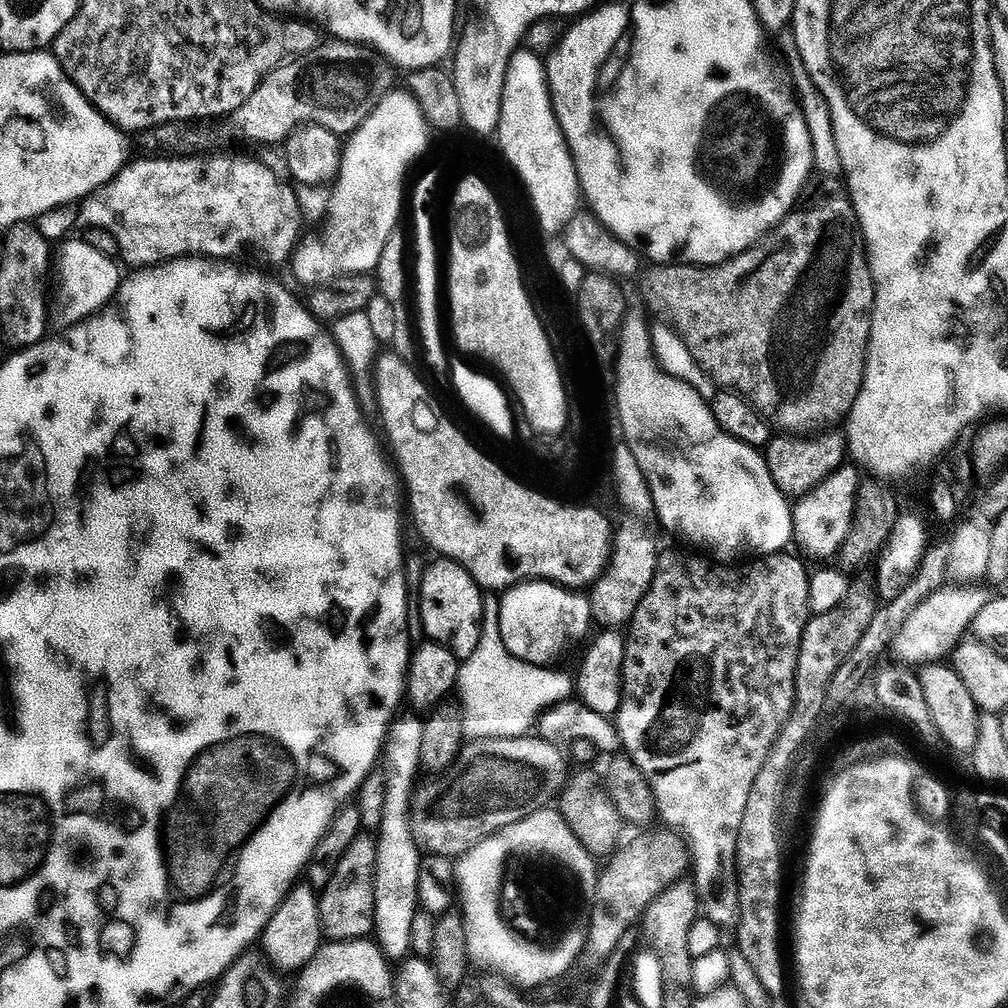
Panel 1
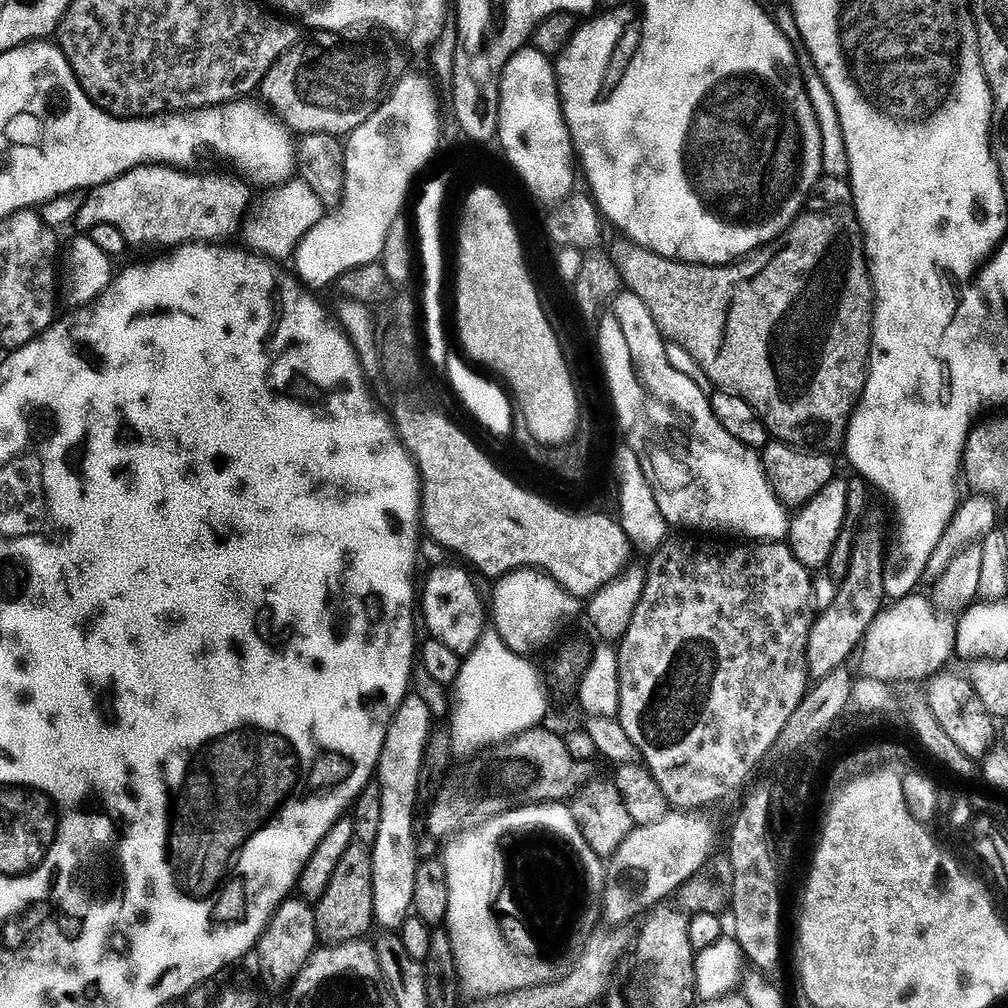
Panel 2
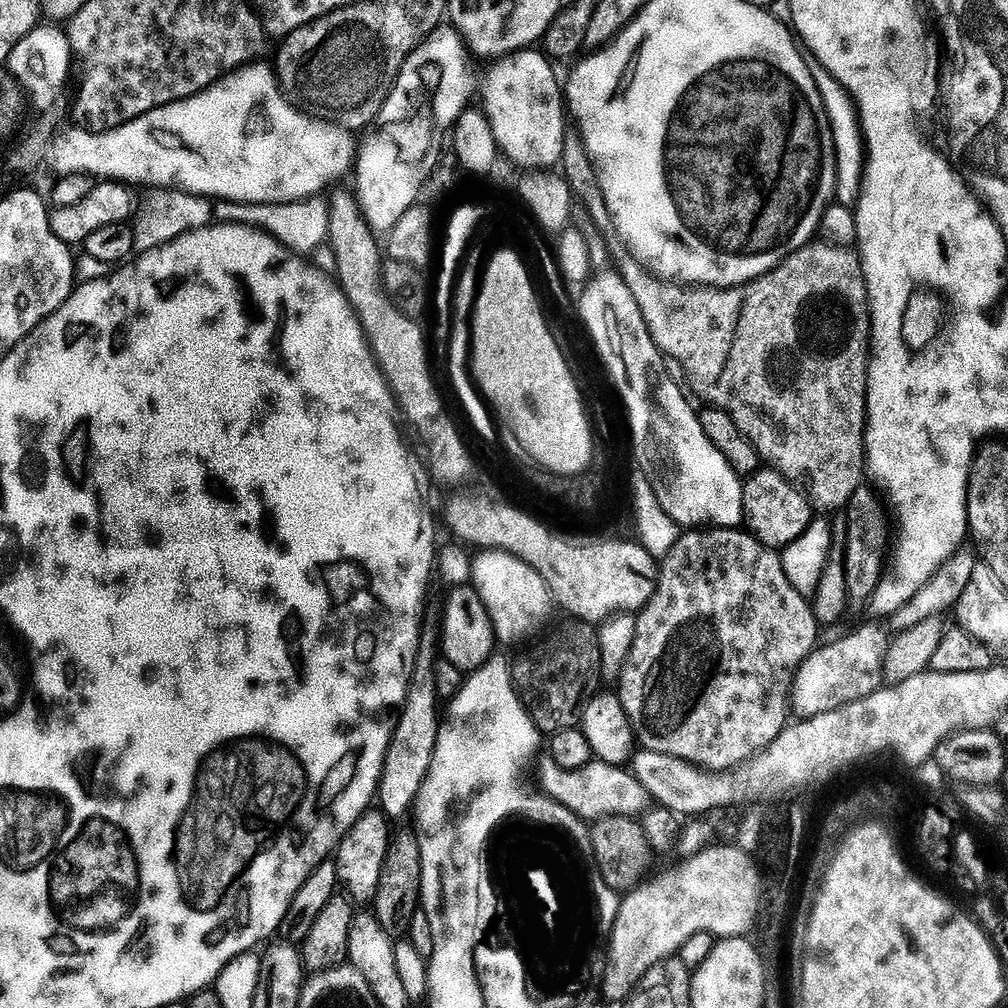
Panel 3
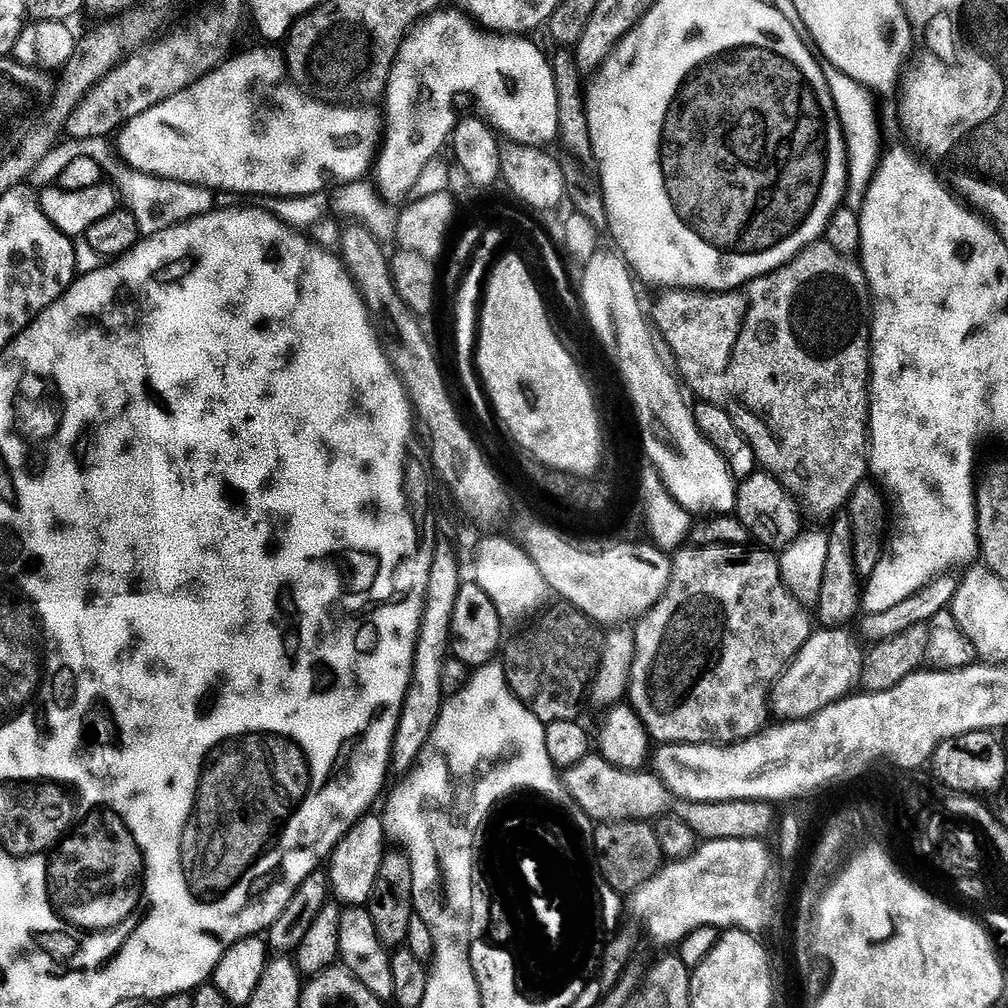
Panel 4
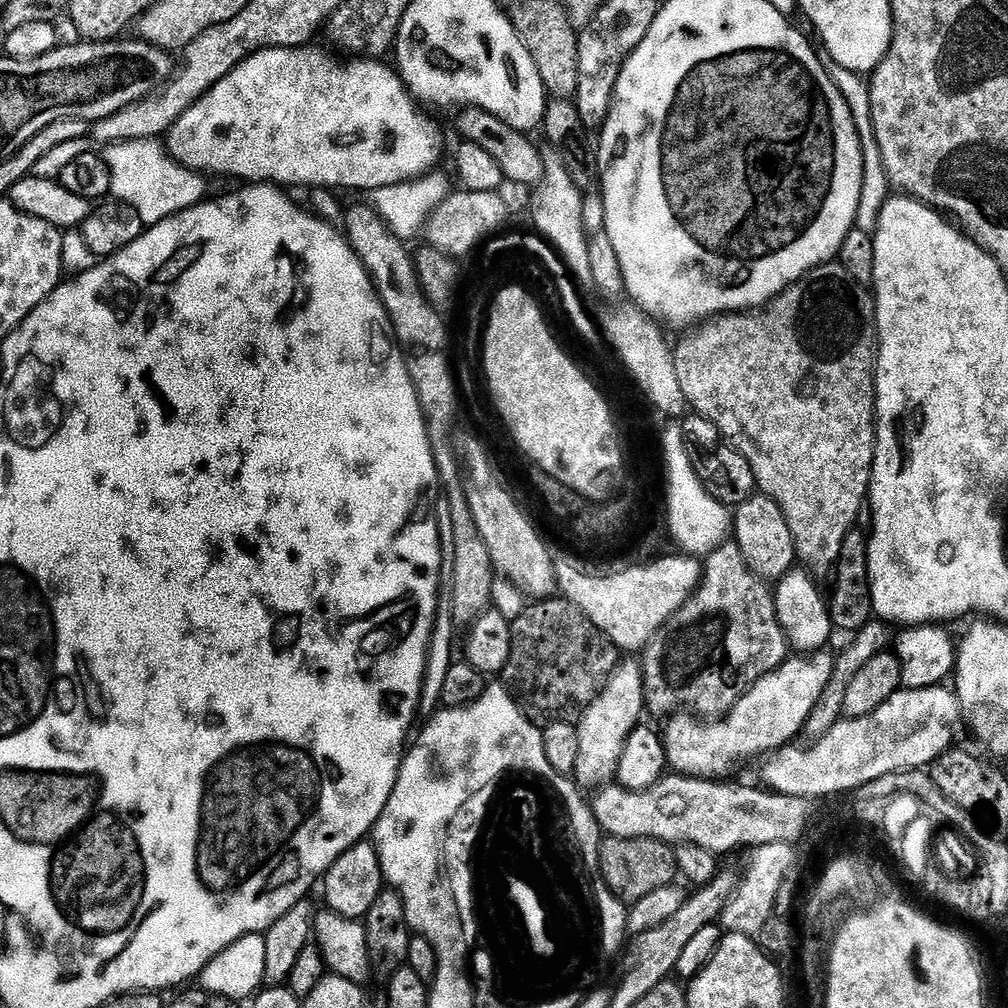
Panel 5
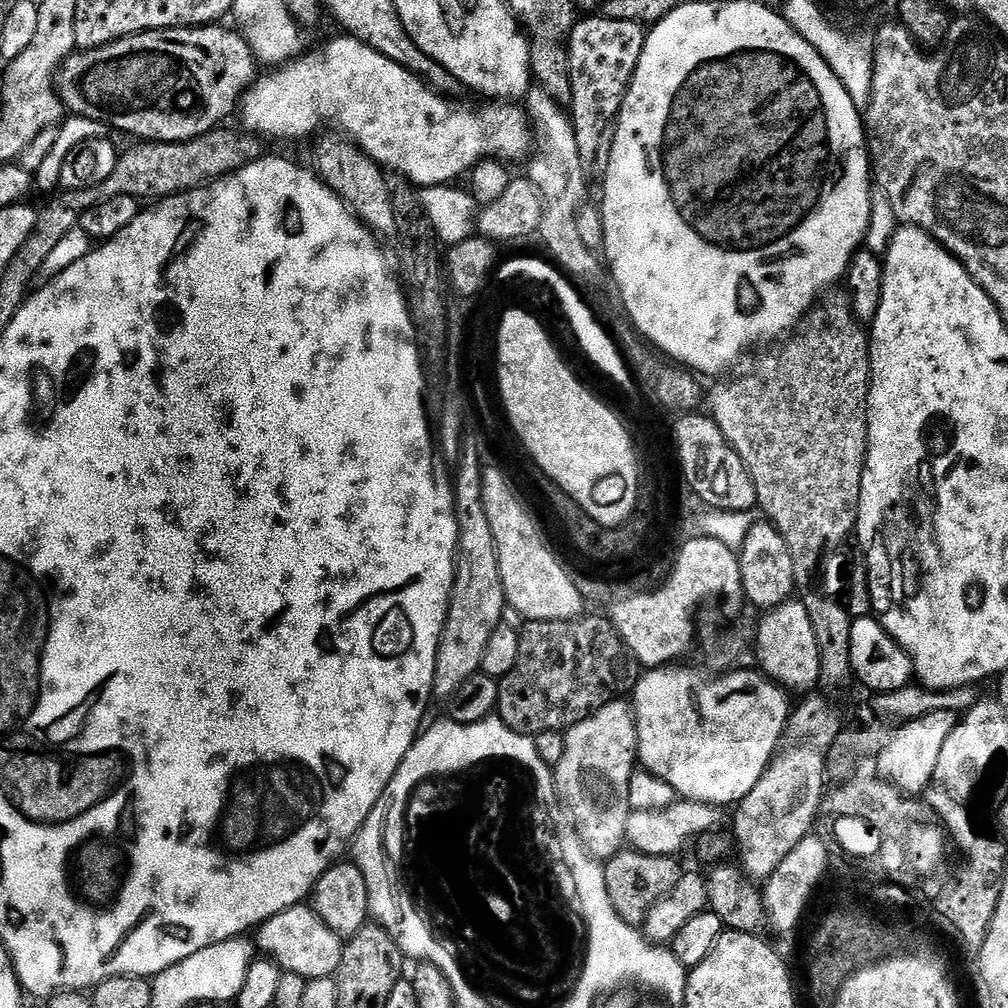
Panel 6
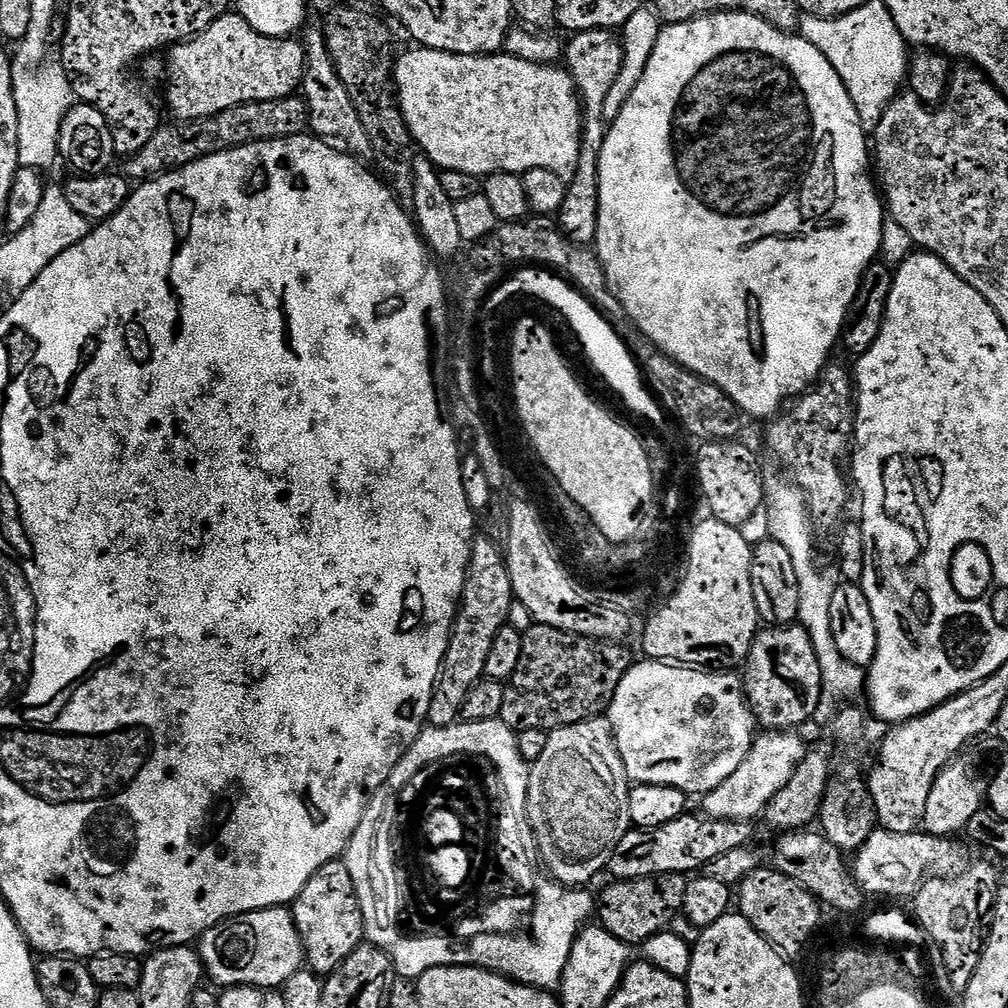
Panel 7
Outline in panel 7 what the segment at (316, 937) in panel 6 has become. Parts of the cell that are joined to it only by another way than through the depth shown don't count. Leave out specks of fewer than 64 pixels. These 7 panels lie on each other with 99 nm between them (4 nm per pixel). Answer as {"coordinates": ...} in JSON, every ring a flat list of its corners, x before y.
{"coordinates":[[264,908,261,912,249,912,239,917,240,933,237,936,220,936,216,944,224,948,205,950,205,957,220,960,228,971,229,985,252,984,261,990,276,990,288,983,288,979,301,971,306,964,306,945,296,925,296,917,291,911]]}

